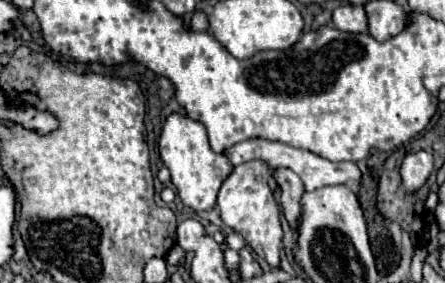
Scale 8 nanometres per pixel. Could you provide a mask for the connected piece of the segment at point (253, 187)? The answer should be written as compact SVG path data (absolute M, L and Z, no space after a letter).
M251 160L235 166L235 170L229 174L229 178L223 182L219 190L217 208L219 208L221 220L237 234L241 234L257 256L265 258L269 266L279 266L279 252L281 252L281 240L283 240L279 206L267 186L267 180L263 178L263 170L265 170L263 160Z

